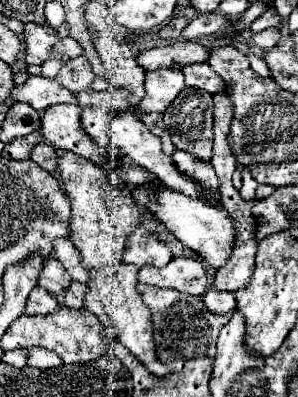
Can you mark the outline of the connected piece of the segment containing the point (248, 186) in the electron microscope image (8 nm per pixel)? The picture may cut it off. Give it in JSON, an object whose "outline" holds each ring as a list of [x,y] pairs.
{"outline":[[[237,165],[237,169],[243,173],[243,187],[241,187],[241,195],[243,195],[243,199],[253,199],[255,197],[255,189],[257,189],[257,181],[251,177],[251,173],[247,171],[247,167],[243,167],[243,165]]]}

